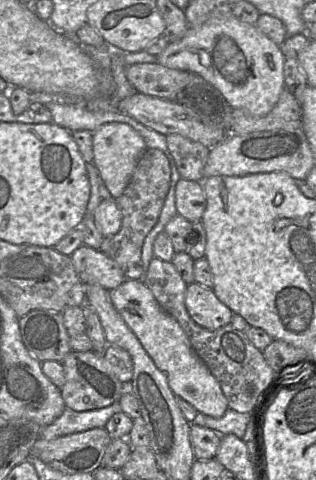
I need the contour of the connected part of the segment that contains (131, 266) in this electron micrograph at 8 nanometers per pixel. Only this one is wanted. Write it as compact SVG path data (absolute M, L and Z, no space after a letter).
M147 148L141 155L122 195L116 199L122 213L120 230L103 238L100 250L113 259L126 279L142 280L142 246L146 235L155 226L170 188L171 170L166 155L158 148Z

